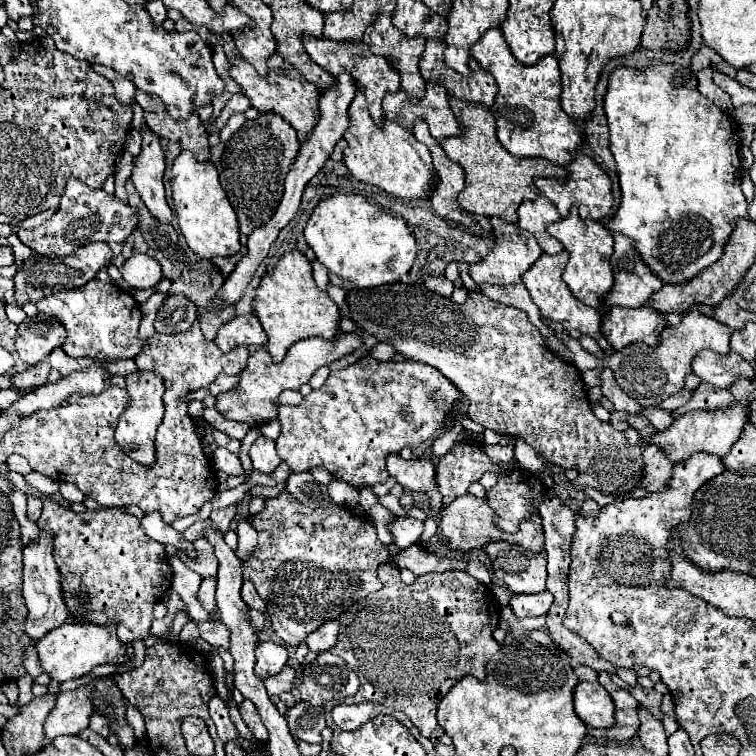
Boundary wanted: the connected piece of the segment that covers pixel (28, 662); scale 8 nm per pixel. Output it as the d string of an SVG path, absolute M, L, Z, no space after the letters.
M47 532L39 534L39 542L31 544L23 550L23 598L27 604L27 620L25 620L25 632L29 636L29 644L23 650L23 668L27 670L29 676L37 678L43 674L43 668L39 668L39 656L35 654L35 642L43 638L47 632L53 628L61 626L67 620L67 608L61 598L61 584L59 584L59 570L53 560L53 550L51 550L51 536Z

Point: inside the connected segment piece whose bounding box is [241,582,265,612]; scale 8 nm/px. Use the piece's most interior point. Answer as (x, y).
(248, 593)

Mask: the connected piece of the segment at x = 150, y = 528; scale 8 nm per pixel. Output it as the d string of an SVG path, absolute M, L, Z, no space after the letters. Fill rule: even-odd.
M159 512L145 514L145 518L143 518L143 528L145 528L145 532L147 532L149 538L153 538L153 540L157 540L157 542L161 542L161 544L173 544L177 550L181 550L183 554L187 554L187 556L191 556L191 558L197 556L193 544L187 542L181 532L173 530L169 524L165 524L165 522L161 520L161 514L159 514Z

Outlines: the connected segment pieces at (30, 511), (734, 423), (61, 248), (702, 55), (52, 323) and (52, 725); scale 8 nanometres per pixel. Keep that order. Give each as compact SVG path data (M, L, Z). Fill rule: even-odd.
M27 496L27 516L29 516L29 520L37 522L39 514L41 514L41 500L35 498L35 496Z
M755 378L753 380L737 380L731 388L729 388L735 396L735 404L731 408L725 408L725 410L713 410L713 412L707 412L707 410L699 410L699 412L687 412L683 416L679 416L673 426L665 432L657 432L655 436L651 436L651 440L647 440L647 444L657 444L659 448L663 448L665 456L673 462L673 464L679 464L687 458L691 458L695 452L707 452L707 454L715 454L719 458L723 458L733 442L739 438L739 434L743 432L743 426L747 422L747 408L749 408L749 394L755 390Z
M81 182L67 184L67 190L61 198L61 206L51 220L45 220L41 226L31 230L19 230L19 240L35 250L41 256L69 256L79 250L83 244L91 242L125 242L127 236L137 226L137 212L129 204L123 204L115 196L105 194L103 190L93 190Z
M701 46L701 50L693 56L693 64L691 64L691 70L693 72L699 72L699 70L703 70L703 68L713 68L713 70L717 70L717 72L723 72L723 74L727 74L727 76L731 76L731 78L735 78L735 70L731 70L731 66L729 64L725 64L723 62L723 58L715 52L715 50L711 50L709 46Z
M39 312L37 316L25 318L19 324L15 334L15 348L19 358L29 366L33 366L43 358L47 358L53 348L63 346L65 338L67 330L63 328L63 324L59 324L55 316Z
M89 684L79 686L71 692L57 694L57 704L43 724L43 748L47 748L47 744L53 744L53 740L61 734L79 734L89 726L89 718L93 714L91 694L93 690Z

